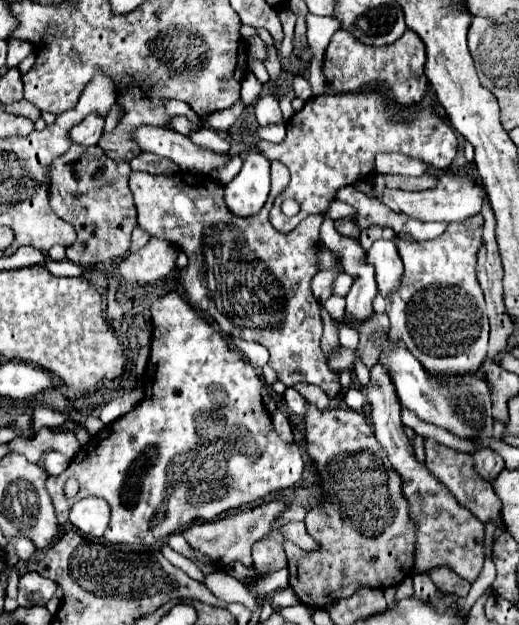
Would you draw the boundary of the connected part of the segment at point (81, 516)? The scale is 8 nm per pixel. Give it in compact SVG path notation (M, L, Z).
M82 498L70 510L70 522L90 538L100 538L110 524L110 506L104 498Z

